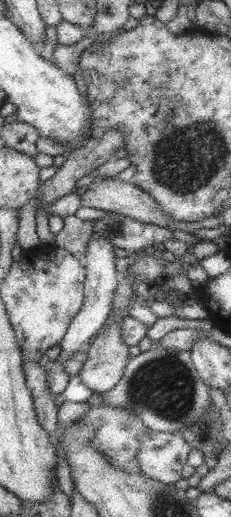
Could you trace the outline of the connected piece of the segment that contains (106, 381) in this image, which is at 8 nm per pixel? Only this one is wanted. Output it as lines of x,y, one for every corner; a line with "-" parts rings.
114,315
114,323
102,325
102,332
84,347
86,359
78,371
80,382
93,393
105,393
115,388
126,361
130,358
128,347
120,337
120,319

